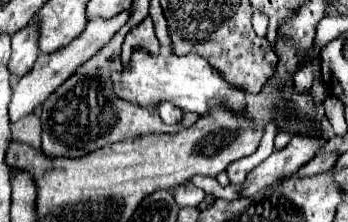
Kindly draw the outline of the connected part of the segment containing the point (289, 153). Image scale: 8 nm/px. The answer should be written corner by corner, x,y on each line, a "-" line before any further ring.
294,136
286,148
282,148
282,150
274,150
274,152
272,152
262,164
258,164
258,166
248,174
248,178
244,180
242,186
234,186
234,184
230,184
230,186
226,186
226,188
220,188
220,184
218,184
216,180
210,180
210,178
204,178
204,176
192,176
188,182
194,184
194,186
198,186
198,188
202,188
206,194
214,194
216,198
224,198
224,200
240,200
240,198
248,198
248,196
252,196
252,194
260,192
262,188
268,188
268,186
280,182
282,178
292,176
302,164
306,164
306,162
308,162
308,160
320,150
320,146
322,146
326,140
328,140
328,136
320,136
320,138
316,138
316,140
308,140
308,138
302,138
302,136

